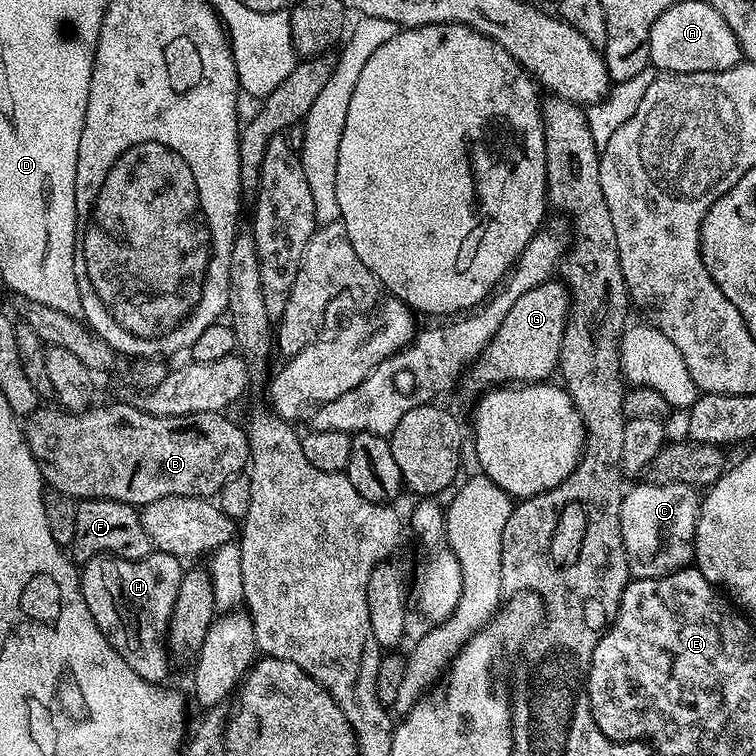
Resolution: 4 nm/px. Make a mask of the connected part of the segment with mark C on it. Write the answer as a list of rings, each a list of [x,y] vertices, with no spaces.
[[[643,482],[637,488],[629,487],[624,493],[620,525],[622,546],[626,550],[629,573],[637,580],[662,578],[689,567],[696,554],[696,523],[700,513],[701,493],[689,484],[653,484]]]

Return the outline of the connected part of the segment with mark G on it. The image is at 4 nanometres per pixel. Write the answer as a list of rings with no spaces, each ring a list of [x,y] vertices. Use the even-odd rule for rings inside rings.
[[[553,278],[526,290],[510,314],[502,320],[498,334],[486,346],[486,350],[467,369],[466,384],[475,394],[483,394],[497,386],[519,386],[535,384],[549,379],[557,371],[562,350],[562,338],[572,311],[572,297],[563,279]]]

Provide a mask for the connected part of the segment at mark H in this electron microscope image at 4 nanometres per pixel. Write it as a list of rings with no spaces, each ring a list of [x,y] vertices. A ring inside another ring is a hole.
[[[155,550],[141,560],[122,560],[105,554],[85,560],[82,564],[80,589],[86,598],[86,606],[90,606],[90,614],[94,614],[94,622],[98,622],[98,630],[102,630],[110,646],[114,646],[114,650],[122,654],[126,666],[130,666],[130,670],[134,670],[151,684],[167,681],[168,660],[170,661],[168,623],[172,617],[174,602],[178,598],[181,575],[182,561],[179,556]]]

